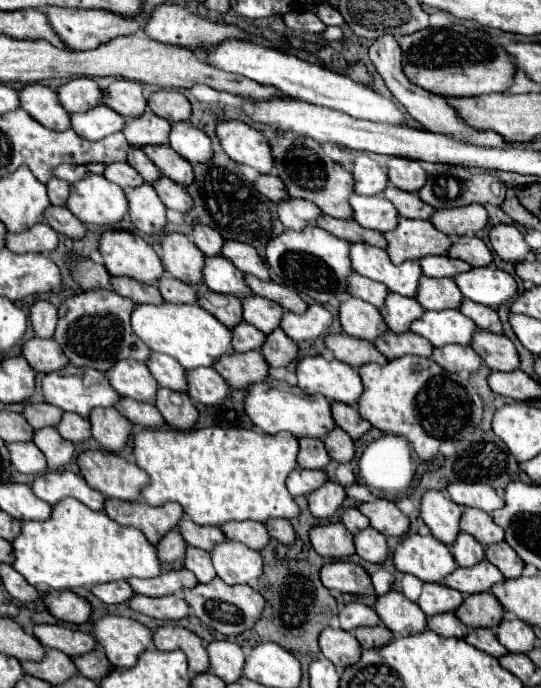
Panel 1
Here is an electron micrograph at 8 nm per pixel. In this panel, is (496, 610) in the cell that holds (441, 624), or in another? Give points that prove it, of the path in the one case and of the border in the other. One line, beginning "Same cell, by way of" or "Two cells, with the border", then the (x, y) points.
Two cells, with the border (455, 613), (455, 616), (470, 629)

